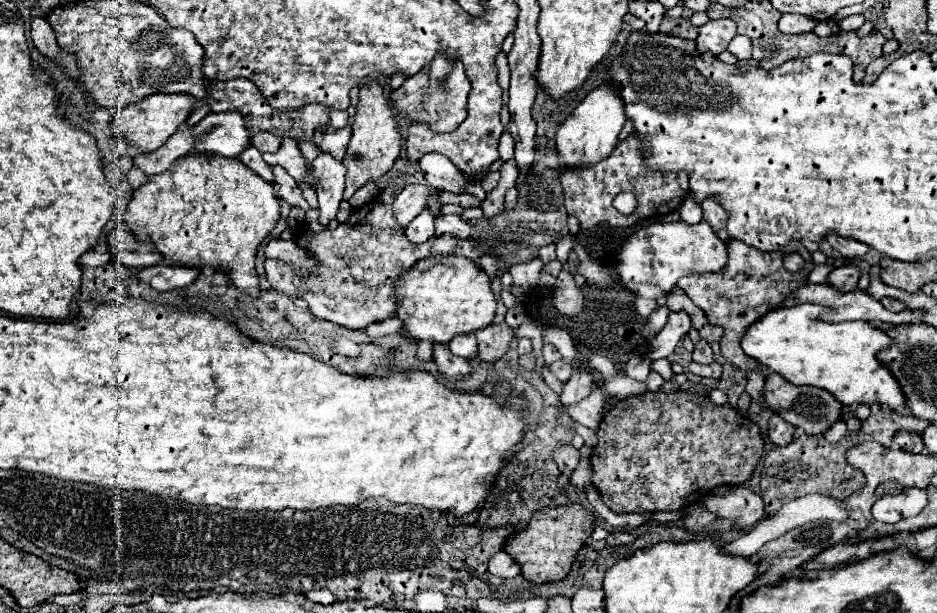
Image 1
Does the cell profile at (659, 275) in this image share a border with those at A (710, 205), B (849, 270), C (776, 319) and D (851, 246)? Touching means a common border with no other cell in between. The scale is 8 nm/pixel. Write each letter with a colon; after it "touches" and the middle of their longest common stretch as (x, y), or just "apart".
A: touches (713, 230)
B: apart
C: apart
D: apart

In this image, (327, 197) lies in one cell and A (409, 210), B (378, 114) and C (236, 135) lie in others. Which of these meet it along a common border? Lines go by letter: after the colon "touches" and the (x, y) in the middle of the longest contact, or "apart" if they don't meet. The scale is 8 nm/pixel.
A: apart
B: touches (345, 178)
C: apart

